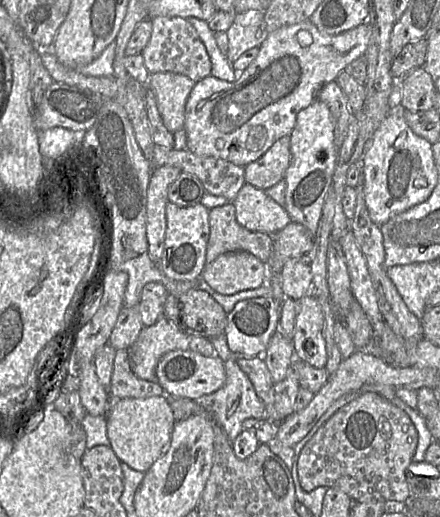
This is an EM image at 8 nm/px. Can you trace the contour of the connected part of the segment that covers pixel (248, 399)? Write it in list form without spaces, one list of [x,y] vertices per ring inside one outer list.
[[[230,357],[224,361],[226,381],[216,392],[202,396],[195,401],[210,412],[216,422],[223,428],[229,440],[233,442],[244,430],[243,422],[248,418],[267,419],[264,403],[257,396],[254,386],[248,376],[237,363],[237,357]]]

